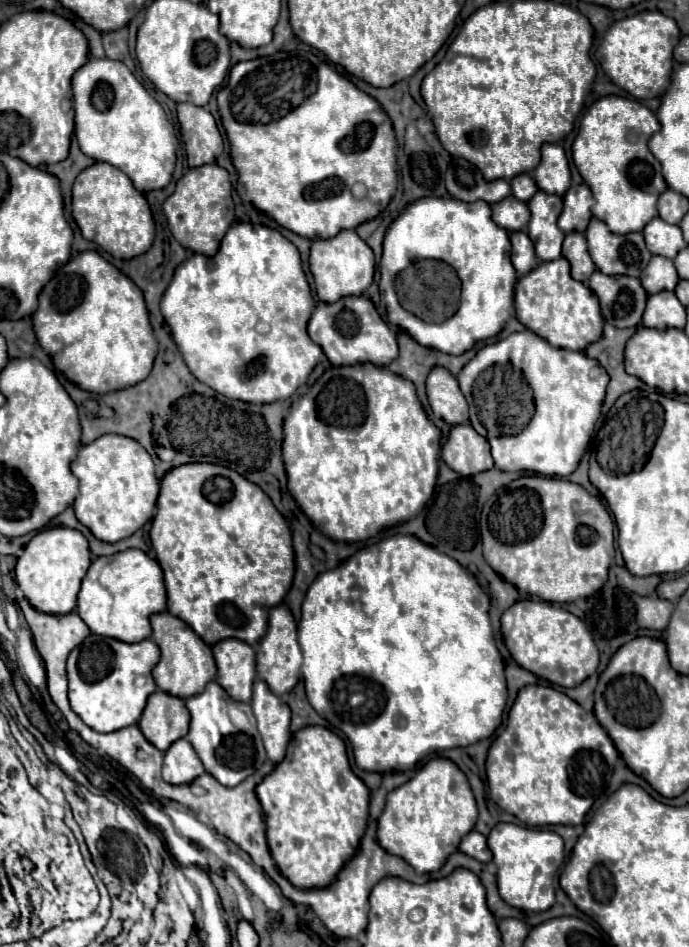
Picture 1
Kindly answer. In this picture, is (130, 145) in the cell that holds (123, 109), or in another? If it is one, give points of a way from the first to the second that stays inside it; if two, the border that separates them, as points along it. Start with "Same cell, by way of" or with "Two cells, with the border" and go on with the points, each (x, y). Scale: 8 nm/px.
Same cell, by way of (123, 127)

